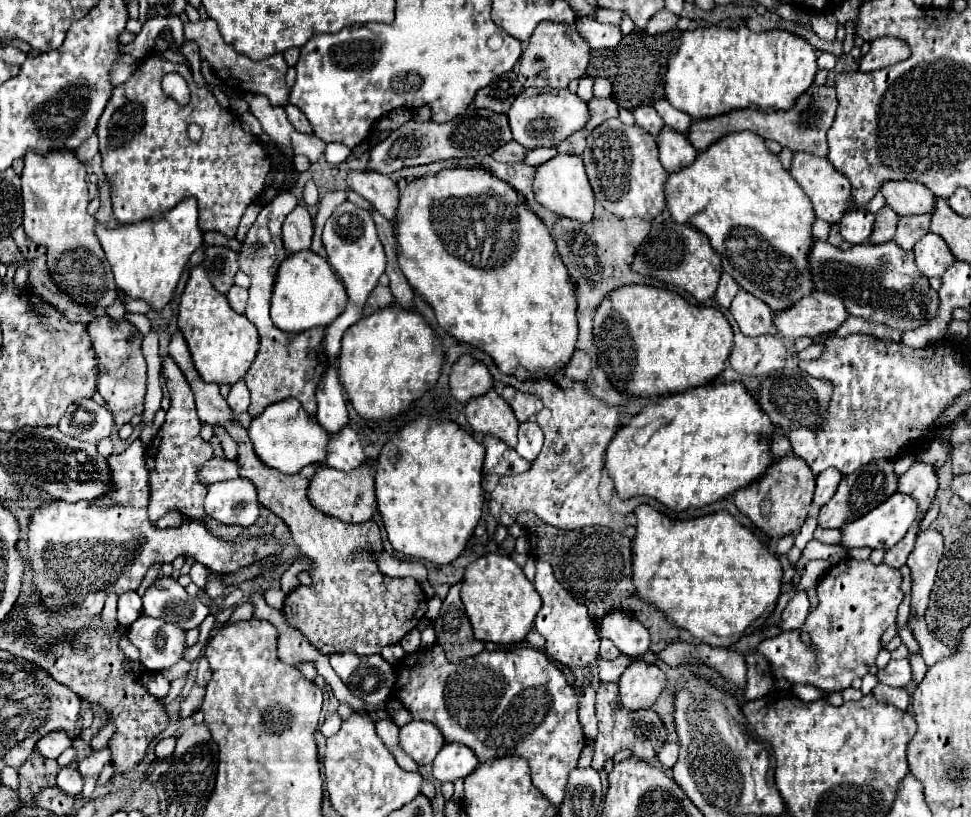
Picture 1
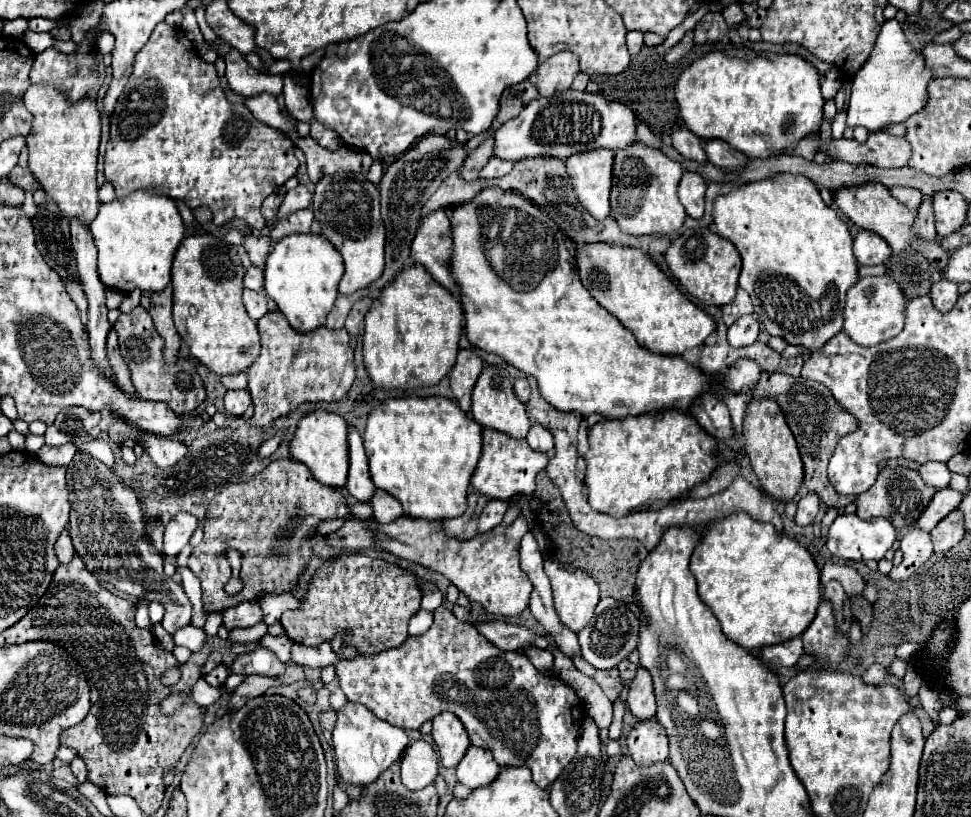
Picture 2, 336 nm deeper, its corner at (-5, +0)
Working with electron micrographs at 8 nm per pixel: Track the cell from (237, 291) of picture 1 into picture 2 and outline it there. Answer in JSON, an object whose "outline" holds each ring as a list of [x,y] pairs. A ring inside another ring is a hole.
{"outline":[[[244,290],[242,300],[244,300],[244,308],[246,308],[246,312],[248,312],[248,316],[250,316],[252,320],[260,320],[260,318],[268,312],[268,306],[266,306],[266,294],[264,294],[264,292]]]}

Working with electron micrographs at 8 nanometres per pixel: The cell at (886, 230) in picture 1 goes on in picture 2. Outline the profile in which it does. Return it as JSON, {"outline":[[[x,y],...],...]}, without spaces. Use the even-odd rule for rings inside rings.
{"outline":[[[894,186],[894,188],[890,188],[890,194],[892,194],[898,202],[902,202],[908,210],[918,210],[918,206],[920,206],[920,202],[922,202],[922,198],[924,198],[918,190],[914,190],[914,188],[904,188],[904,186]]]}

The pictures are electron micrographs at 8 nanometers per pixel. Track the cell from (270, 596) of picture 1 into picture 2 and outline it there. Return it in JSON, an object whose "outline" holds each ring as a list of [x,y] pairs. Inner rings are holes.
{"outline":[[[284,592],[284,594],[260,594],[258,602],[262,606],[264,622],[268,626],[280,622],[280,616],[284,610],[292,610],[298,606],[298,600],[288,592]]]}

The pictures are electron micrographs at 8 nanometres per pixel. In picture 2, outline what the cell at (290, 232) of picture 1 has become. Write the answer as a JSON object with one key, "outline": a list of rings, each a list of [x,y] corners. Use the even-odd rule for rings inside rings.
{"outline":[[[310,208],[298,210],[298,212],[290,214],[290,218],[276,222],[270,232],[270,238],[274,242],[280,242],[284,236],[290,236],[290,234],[308,234],[312,220],[314,220],[314,216],[312,216]]]}

